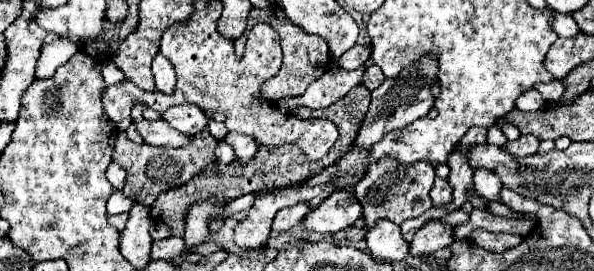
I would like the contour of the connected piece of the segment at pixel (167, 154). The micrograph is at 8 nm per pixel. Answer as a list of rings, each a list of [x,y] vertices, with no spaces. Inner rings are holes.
[[[202,129],[198,135],[194,135],[190,139],[190,143],[186,147],[154,147],[154,145],[146,145],[146,143],[132,143],[124,131],[120,131],[116,135],[116,147],[112,153],[112,161],[120,163],[126,169],[126,183],[122,193],[132,199],[134,203],[142,203],[146,207],[150,207],[150,203],[154,203],[154,199],[166,191],[166,189],[174,189],[180,187],[182,183],[190,181],[198,171],[202,171],[206,165],[214,163],[214,149],[216,149],[218,139],[214,139],[210,135],[210,131]]]

